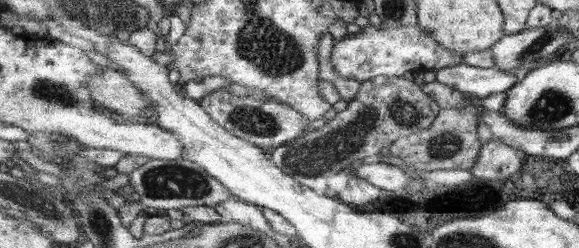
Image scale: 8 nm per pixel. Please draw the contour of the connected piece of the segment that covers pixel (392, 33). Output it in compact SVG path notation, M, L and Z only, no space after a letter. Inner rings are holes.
M417 24L412 26L388 26L364 28L360 33L346 34L336 41L331 63L342 78L368 82L378 76L400 76L406 72L420 73L425 70L437 71L447 66L461 64L466 55L458 55L442 46L428 31Z

